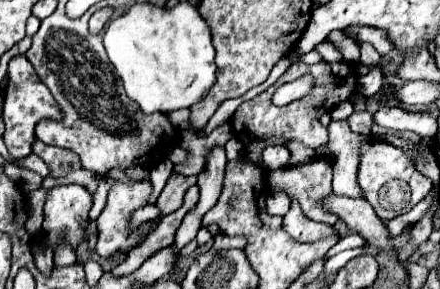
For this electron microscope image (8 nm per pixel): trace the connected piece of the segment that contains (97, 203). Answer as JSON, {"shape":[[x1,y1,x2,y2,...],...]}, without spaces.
{"shape":[[110,178,100,179,98,189,92,193,92,211,90,211,90,219,96,221,98,219,98,213,102,212,106,203,107,195,110,187,114,184,114,180]]}

